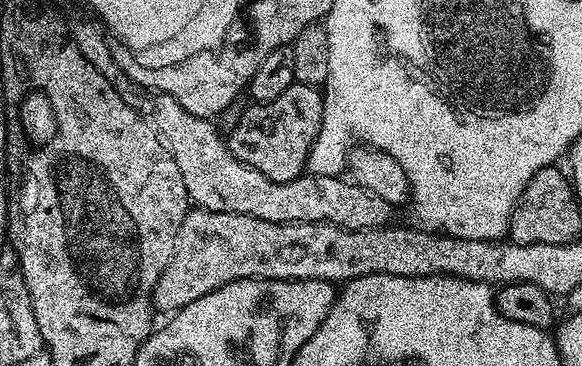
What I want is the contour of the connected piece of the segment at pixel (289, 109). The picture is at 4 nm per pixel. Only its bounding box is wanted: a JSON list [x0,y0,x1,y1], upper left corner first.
[228,84,326,183]

